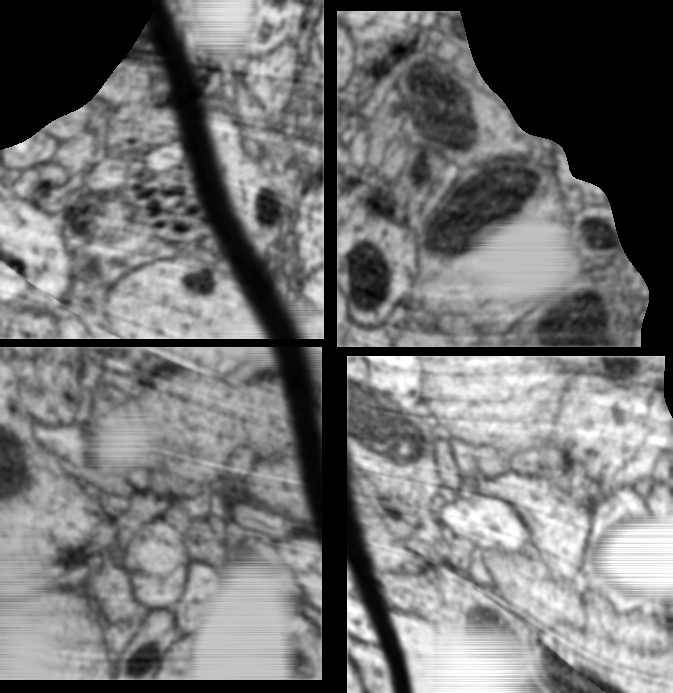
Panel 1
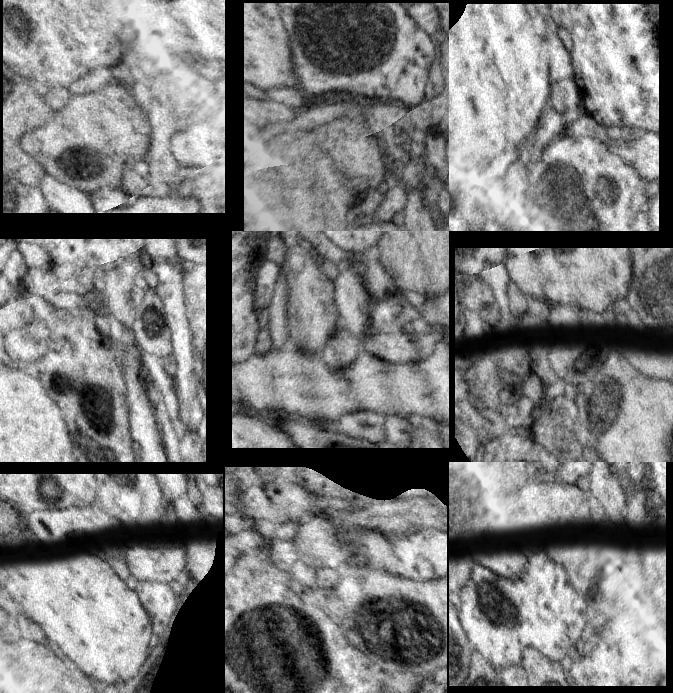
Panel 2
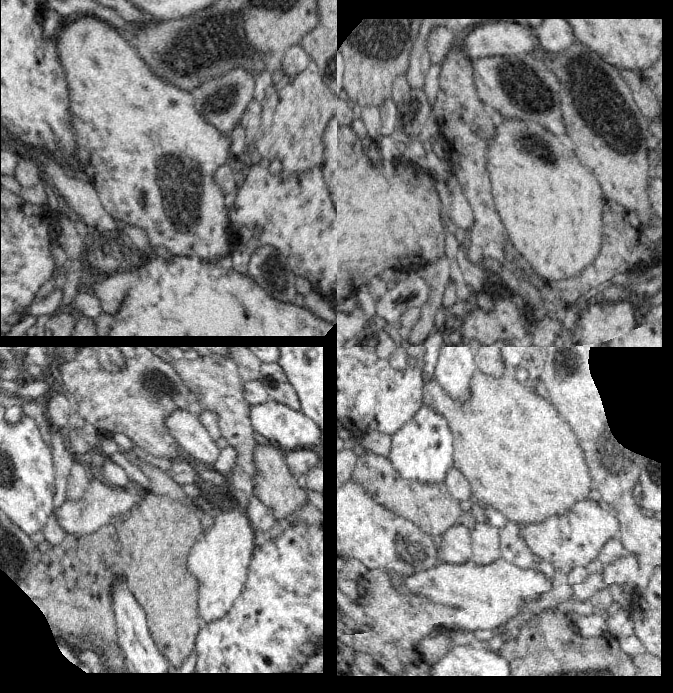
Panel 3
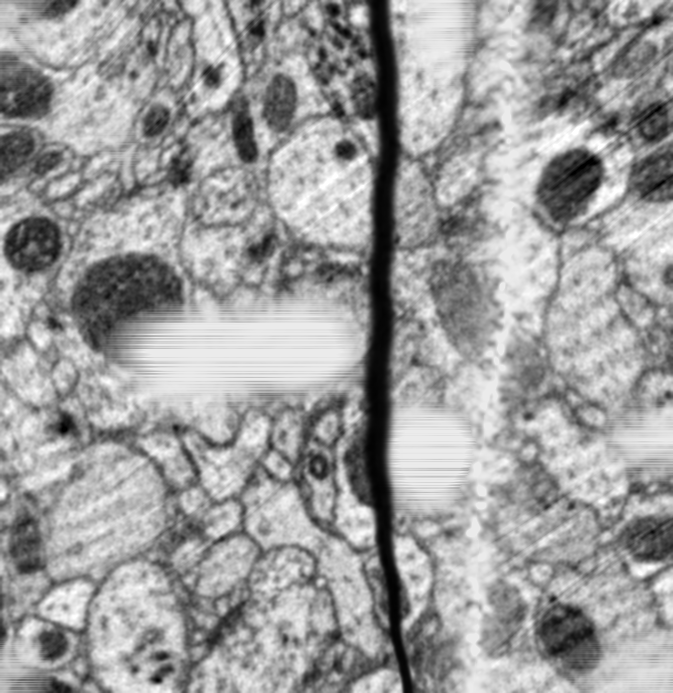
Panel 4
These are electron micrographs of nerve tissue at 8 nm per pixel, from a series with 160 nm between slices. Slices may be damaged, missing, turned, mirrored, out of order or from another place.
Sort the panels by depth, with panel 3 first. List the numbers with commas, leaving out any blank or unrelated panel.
3, 2, 4, 1

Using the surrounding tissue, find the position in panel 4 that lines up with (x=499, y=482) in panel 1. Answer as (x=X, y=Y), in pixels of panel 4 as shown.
(x=578, y=459)

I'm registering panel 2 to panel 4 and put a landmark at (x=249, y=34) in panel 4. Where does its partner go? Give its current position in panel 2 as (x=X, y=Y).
(x=142, y=455)

